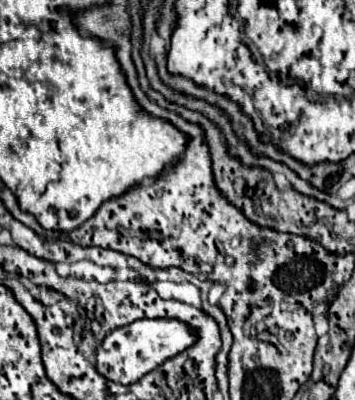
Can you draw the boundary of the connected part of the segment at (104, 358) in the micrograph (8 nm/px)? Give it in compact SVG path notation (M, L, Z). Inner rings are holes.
M142 318L142 320L136 320L128 326L112 330L104 338L104 342L98 348L98 366L96 368L102 376L106 376L112 382L134 384L142 376L146 376L148 372L152 372L154 368L164 364L166 360L170 360L176 354L190 348L196 340L198 340L198 336L182 320L176 320L176 318L154 318L154 320Z

